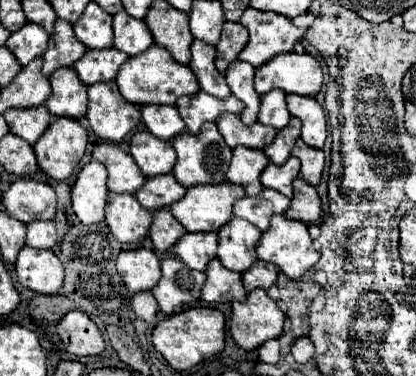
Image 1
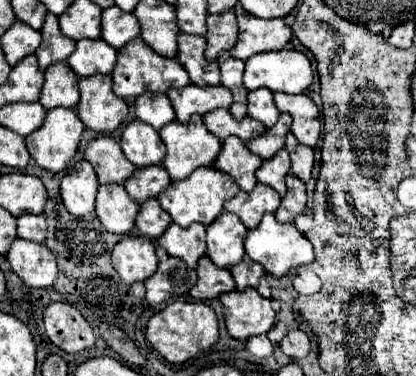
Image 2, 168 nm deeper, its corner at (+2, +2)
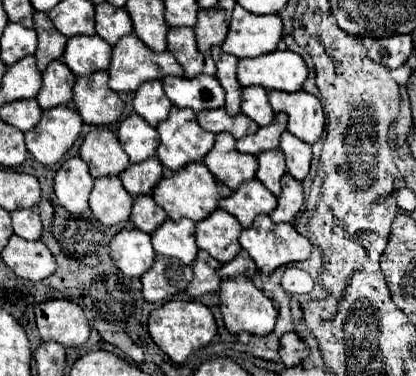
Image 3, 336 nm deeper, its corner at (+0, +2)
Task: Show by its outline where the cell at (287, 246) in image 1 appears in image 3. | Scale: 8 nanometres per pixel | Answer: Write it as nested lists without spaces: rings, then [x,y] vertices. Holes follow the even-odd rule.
[[[256,216],[254,224],[240,232],[238,244],[250,254],[250,258],[256,262],[258,270],[264,274],[274,272],[278,266],[306,260],[310,256],[310,242],[306,238],[302,238],[292,224],[274,224],[270,220],[270,216]]]

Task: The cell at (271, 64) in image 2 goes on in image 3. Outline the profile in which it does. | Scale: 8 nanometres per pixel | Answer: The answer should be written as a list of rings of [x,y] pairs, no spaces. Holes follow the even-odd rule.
[[[274,50],[256,58],[238,60],[240,86],[264,86],[266,90],[296,92],[308,76],[302,56],[290,50]]]

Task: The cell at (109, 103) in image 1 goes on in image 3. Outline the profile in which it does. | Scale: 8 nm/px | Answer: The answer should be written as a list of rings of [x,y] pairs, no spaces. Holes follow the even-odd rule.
[[[104,70],[76,78],[74,106],[82,120],[94,126],[116,122],[124,110],[124,102],[114,90],[110,90],[108,72]]]

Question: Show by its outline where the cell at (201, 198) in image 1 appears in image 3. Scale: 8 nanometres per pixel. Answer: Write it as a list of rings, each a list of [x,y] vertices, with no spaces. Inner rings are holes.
[[[190,162],[184,168],[166,174],[154,188],[152,198],[156,200],[156,204],[160,208],[164,208],[164,212],[172,218],[172,220],[180,220],[180,218],[190,218],[194,222],[204,220],[206,216],[210,216],[216,208],[218,208],[218,200],[224,196],[230,196],[232,190],[222,186],[218,180],[214,180],[214,176],[210,174],[210,170],[206,170],[206,166],[202,162]]]

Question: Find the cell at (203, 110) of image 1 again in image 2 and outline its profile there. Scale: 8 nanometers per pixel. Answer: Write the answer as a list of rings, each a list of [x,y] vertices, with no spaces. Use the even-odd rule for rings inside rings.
[[[188,84],[184,88],[170,88],[166,94],[176,110],[176,120],[182,124],[188,124],[192,114],[208,114],[214,108],[230,108],[232,106],[232,92],[224,86],[216,88],[200,88],[194,84]]]

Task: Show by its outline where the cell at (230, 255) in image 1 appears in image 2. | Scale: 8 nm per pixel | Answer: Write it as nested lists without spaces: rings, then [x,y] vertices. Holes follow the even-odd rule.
[[[222,212],[206,228],[206,244],[210,260],[220,268],[230,268],[238,264],[244,256],[244,240],[248,228],[236,218],[236,214]]]

